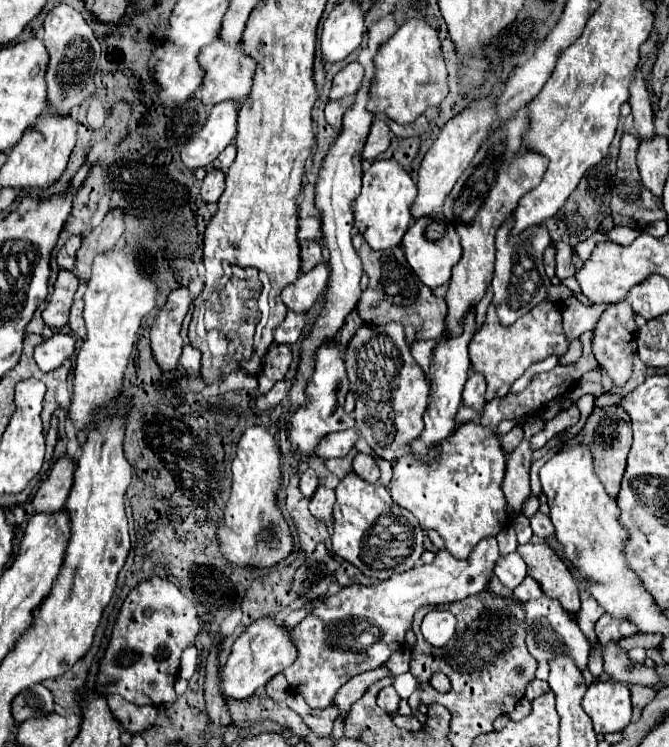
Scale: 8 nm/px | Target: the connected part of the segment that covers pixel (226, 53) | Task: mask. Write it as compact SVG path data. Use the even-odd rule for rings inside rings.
M206 45L200 51L198 63L206 69L200 91L204 105L216 105L226 99L244 99L250 93L252 73L256 65L252 65L252 57L248 57L248 53L240 49L240 45Z

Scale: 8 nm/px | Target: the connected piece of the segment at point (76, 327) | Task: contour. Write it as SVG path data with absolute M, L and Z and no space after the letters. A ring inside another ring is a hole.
M82 283L76 291L76 297L74 297L74 305L72 305L72 311L70 311L70 329L78 335L78 337L86 337L86 325L84 325L84 319L82 319L82 295L84 295L84 289L86 285Z

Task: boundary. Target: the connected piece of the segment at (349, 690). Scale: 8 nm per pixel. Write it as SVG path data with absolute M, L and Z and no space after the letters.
M380 667L380 669L368 671L368 673L360 673L360 675L352 677L352 679L338 691L336 701L334 701L334 705L340 709L340 715L346 715L346 713L350 711L352 703L358 701L358 699L366 693L368 685L372 685L372 683L384 679L384 677L392 677L392 673L390 673L386 667Z

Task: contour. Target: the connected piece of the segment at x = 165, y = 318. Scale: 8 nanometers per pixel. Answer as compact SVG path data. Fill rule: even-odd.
M180 287L168 295L168 301L164 309L158 313L152 331L152 353L158 363L158 367L168 373L178 367L178 359L182 355L182 321L186 317L186 311L192 303L192 293L186 287Z

